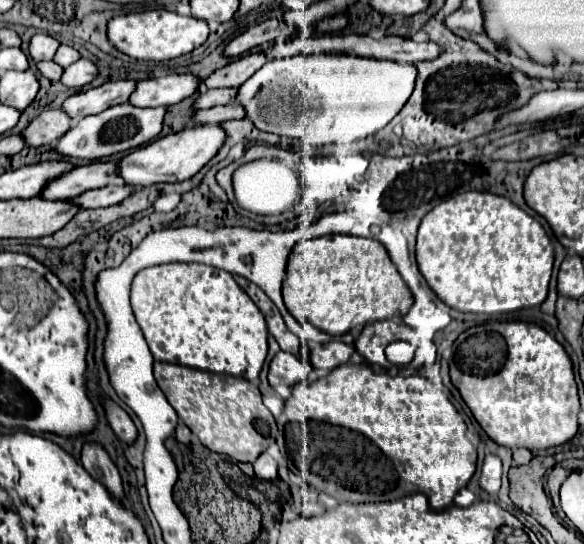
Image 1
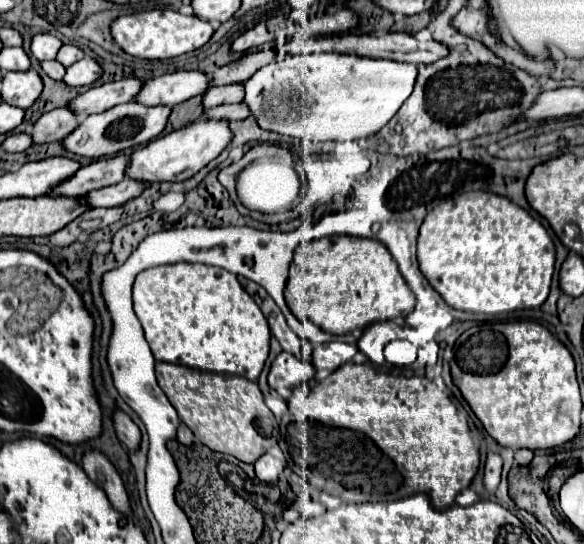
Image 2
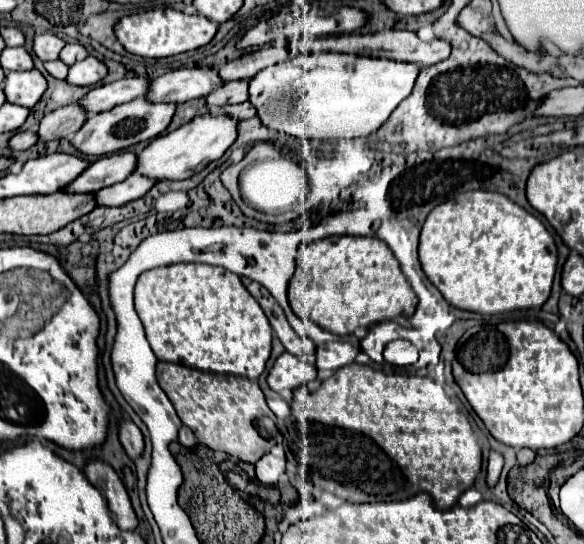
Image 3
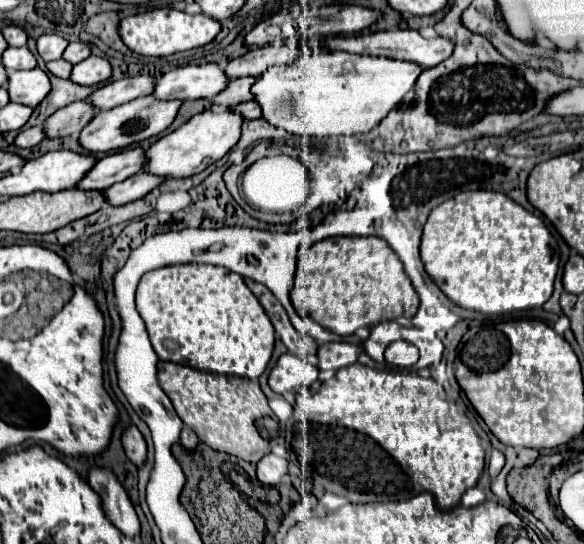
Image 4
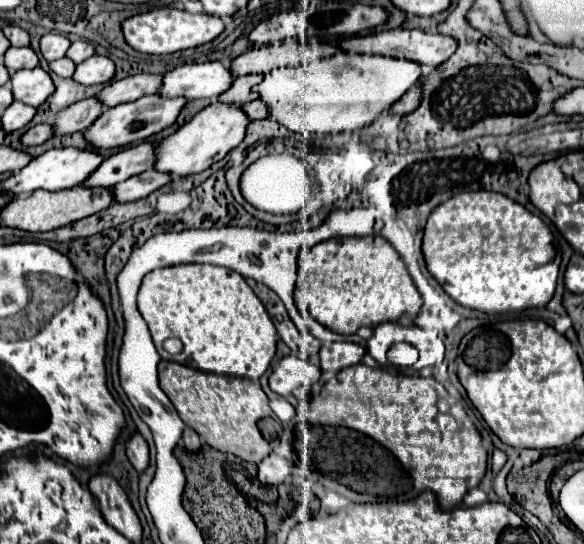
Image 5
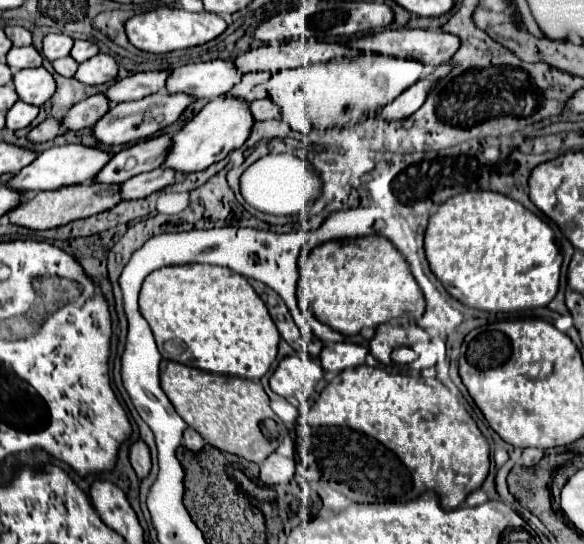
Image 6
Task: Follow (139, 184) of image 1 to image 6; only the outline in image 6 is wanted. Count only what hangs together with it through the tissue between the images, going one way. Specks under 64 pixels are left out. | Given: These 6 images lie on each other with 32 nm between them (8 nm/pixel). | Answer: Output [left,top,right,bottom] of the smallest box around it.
[160,96,254,174]

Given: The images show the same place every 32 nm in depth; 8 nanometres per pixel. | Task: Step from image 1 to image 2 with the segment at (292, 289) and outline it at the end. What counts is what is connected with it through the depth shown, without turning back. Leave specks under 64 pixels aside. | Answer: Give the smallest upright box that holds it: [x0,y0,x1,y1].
[284,236,416,334]

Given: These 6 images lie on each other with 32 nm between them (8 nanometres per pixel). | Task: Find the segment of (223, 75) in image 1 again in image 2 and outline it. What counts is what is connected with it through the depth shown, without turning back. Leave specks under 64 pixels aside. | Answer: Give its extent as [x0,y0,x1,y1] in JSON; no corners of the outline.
[210,48,278,86]

